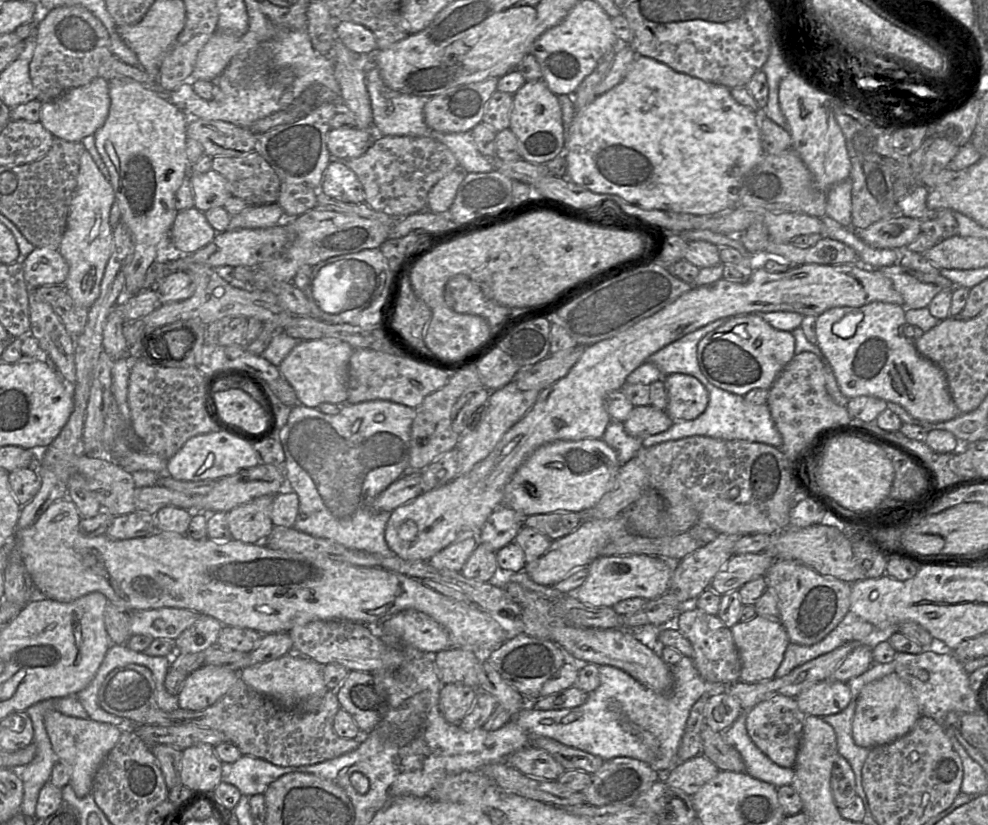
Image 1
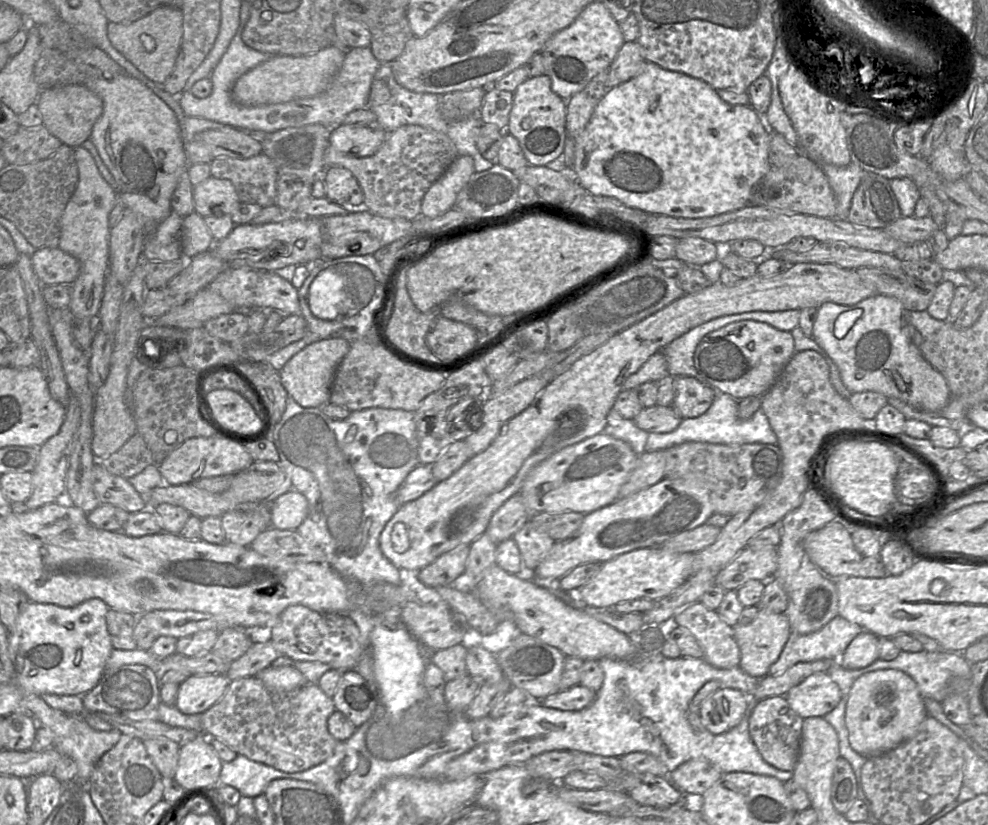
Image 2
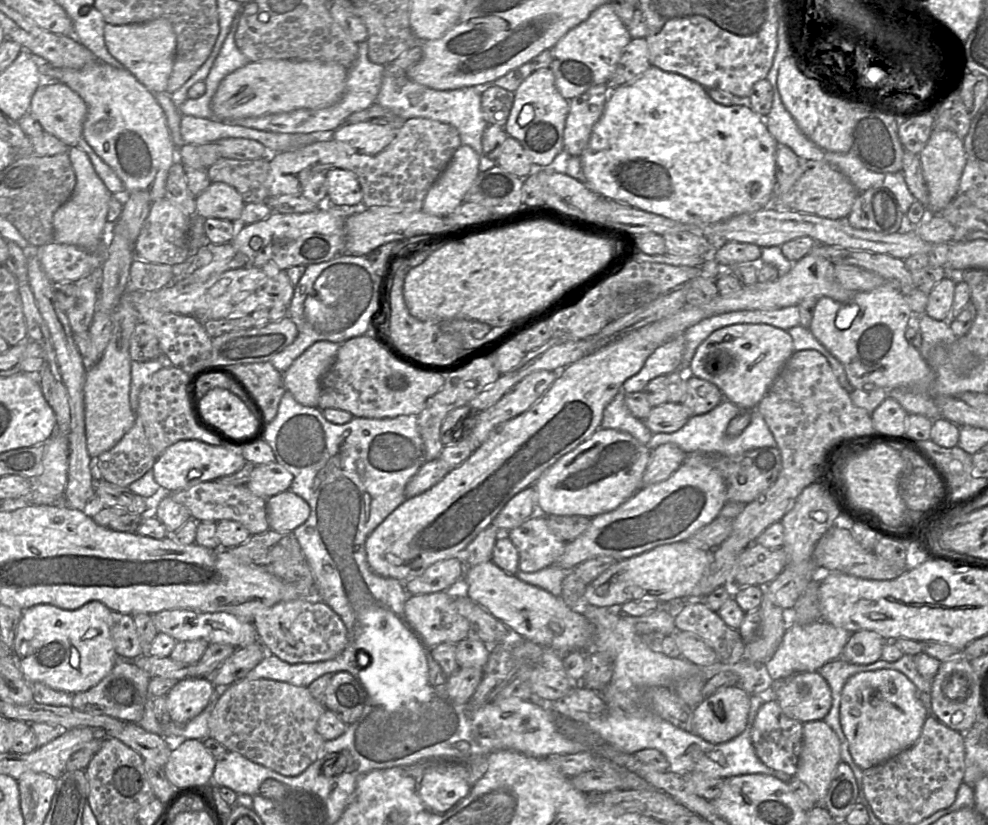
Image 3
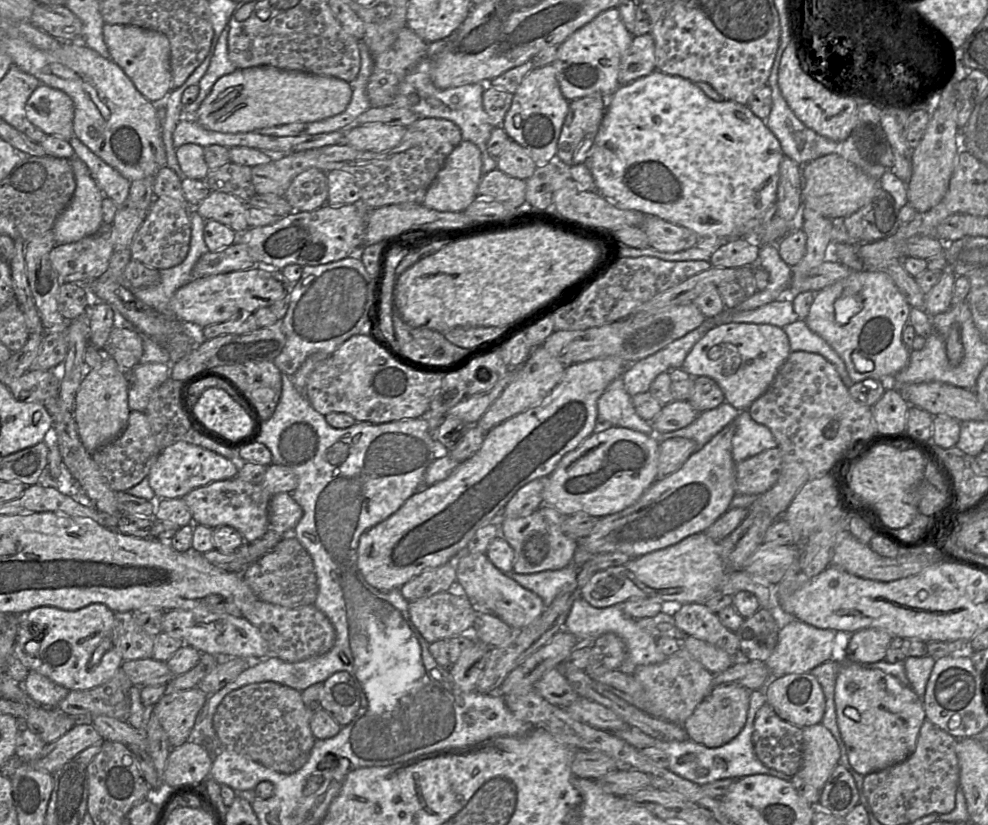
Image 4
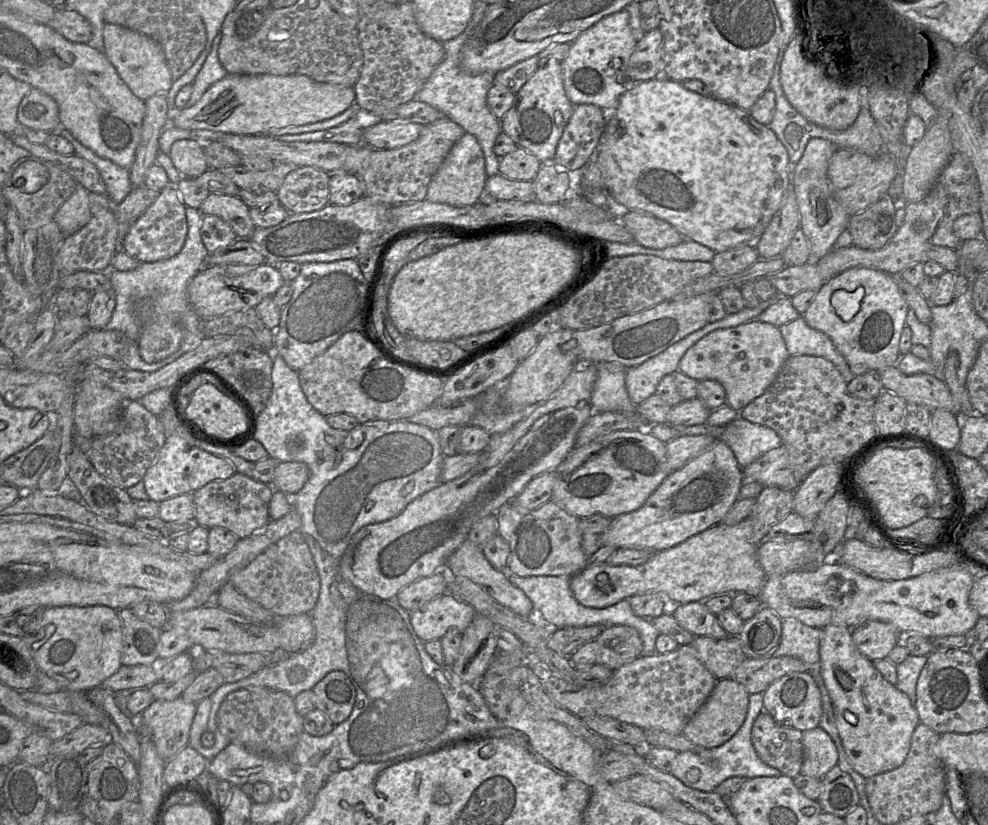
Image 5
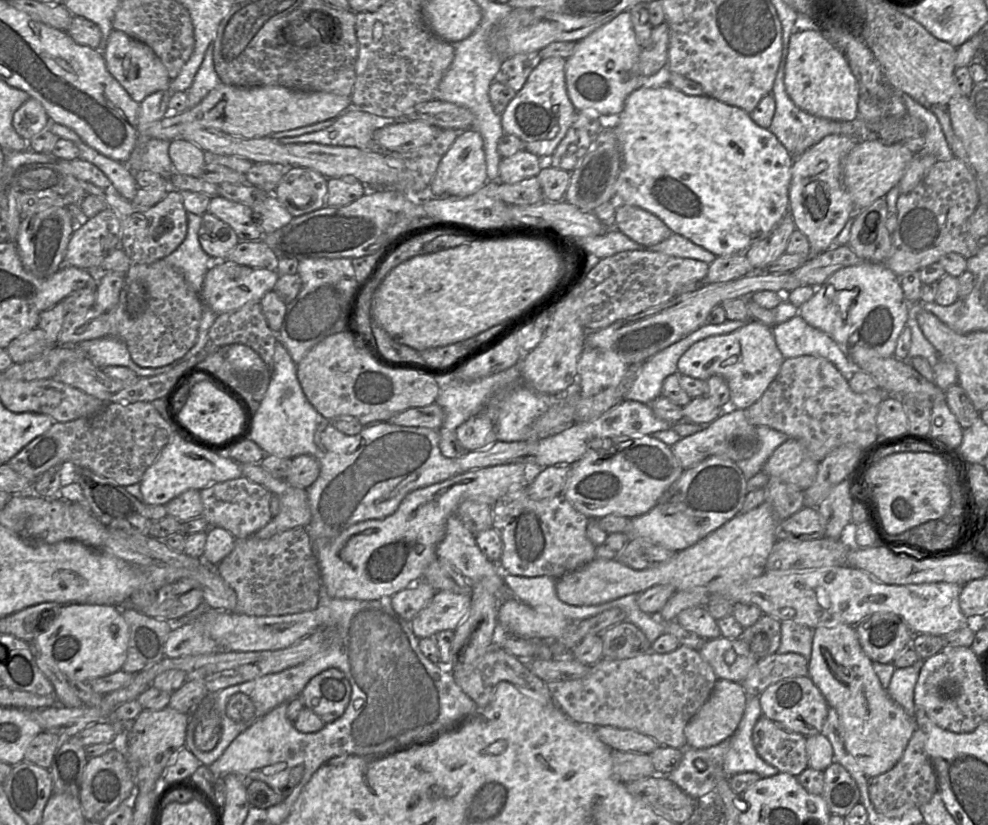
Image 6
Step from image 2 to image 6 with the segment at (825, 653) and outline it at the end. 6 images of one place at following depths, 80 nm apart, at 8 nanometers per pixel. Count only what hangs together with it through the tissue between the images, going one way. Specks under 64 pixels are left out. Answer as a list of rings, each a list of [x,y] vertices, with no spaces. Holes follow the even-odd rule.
[[[793,620],[781,621],[781,642],[777,654],[798,653],[808,661],[812,653],[814,629]]]

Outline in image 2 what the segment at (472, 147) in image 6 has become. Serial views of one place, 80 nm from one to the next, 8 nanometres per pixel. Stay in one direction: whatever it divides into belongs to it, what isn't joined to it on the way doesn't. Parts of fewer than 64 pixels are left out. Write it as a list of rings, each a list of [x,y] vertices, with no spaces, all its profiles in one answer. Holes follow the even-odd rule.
[[[458,155],[426,191],[422,200],[421,215],[435,218],[453,208],[459,192],[475,172],[473,158]]]

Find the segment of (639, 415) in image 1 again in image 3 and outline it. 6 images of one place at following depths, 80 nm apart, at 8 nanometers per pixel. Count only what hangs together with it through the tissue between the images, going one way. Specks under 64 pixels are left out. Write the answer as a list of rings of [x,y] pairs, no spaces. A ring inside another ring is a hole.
[[[666,402],[653,407],[644,423],[653,434],[673,433],[681,429],[691,416],[683,404]]]

